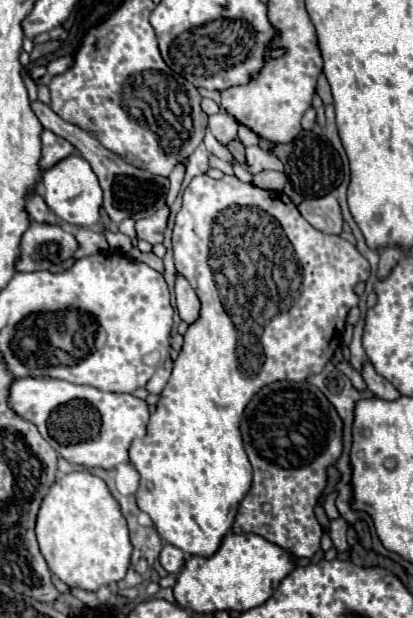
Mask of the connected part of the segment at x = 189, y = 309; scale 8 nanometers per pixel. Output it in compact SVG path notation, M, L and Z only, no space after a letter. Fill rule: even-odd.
M176 274L176 286L174 286L174 294L176 294L176 310L180 314L180 318L186 324L192 324L198 318L198 310L200 310L200 300L196 296L196 292L192 290L192 286L188 284L188 280L180 274Z

